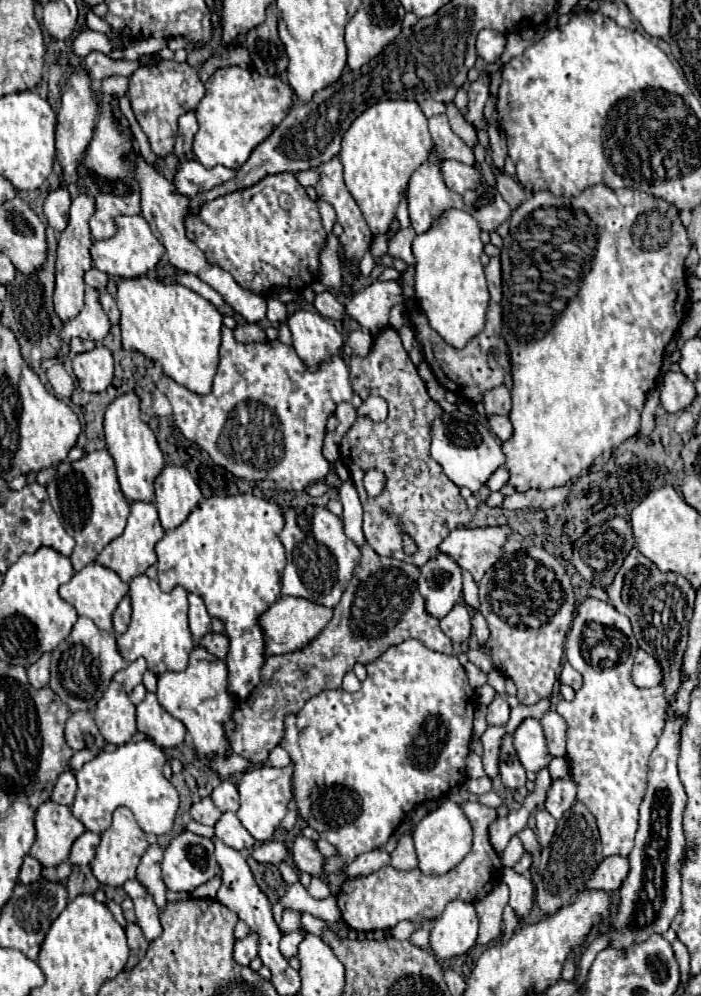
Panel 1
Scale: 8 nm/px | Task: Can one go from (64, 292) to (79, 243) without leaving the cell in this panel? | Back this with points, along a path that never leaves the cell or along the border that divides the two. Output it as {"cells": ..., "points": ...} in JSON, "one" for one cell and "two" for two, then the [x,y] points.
{"cells":"one","points":[[70,268]]}

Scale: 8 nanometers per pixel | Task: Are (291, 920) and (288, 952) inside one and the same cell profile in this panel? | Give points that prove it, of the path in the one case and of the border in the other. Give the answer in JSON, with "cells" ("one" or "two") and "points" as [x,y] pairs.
{"cells":"two","points":[[282,936],[288,935],[289,933],[292,933],[293,931],[302,928]]}

